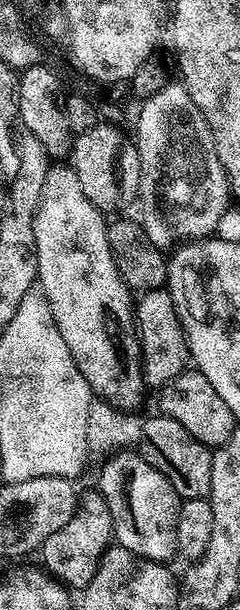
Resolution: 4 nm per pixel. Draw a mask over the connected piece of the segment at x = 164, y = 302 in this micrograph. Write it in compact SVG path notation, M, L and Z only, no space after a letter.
M167 288L141 292L134 305L134 320L136 335L140 338L140 363L144 366L144 384L149 390L159 391L190 365L188 341L184 338L184 328Z

